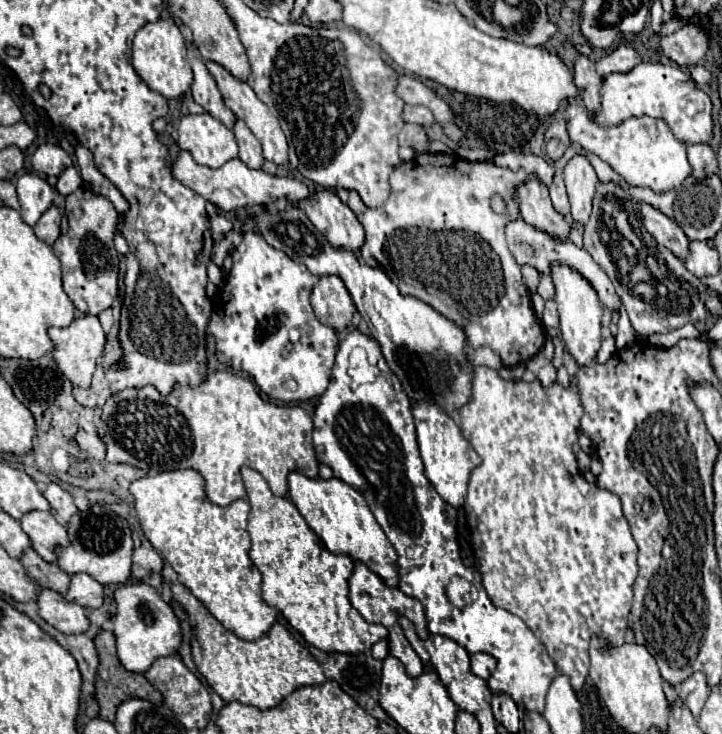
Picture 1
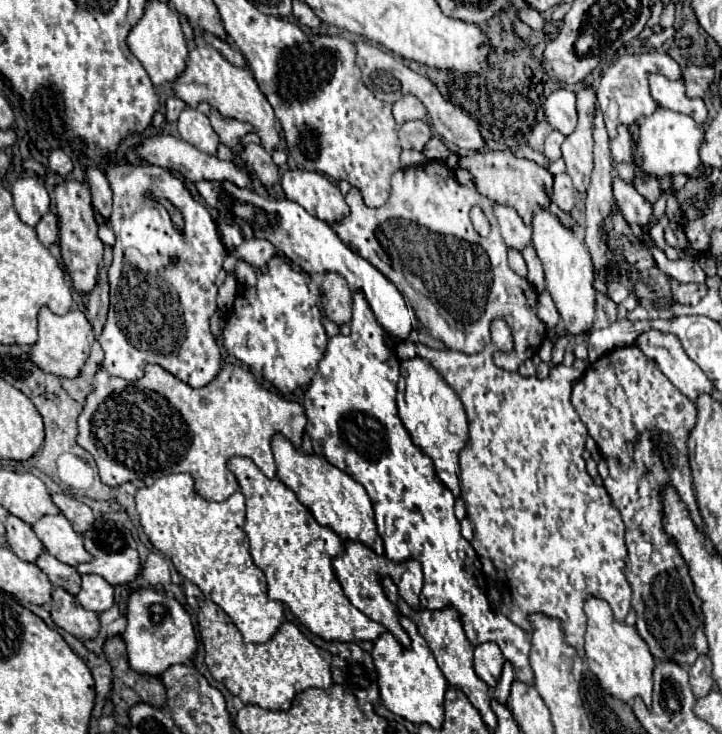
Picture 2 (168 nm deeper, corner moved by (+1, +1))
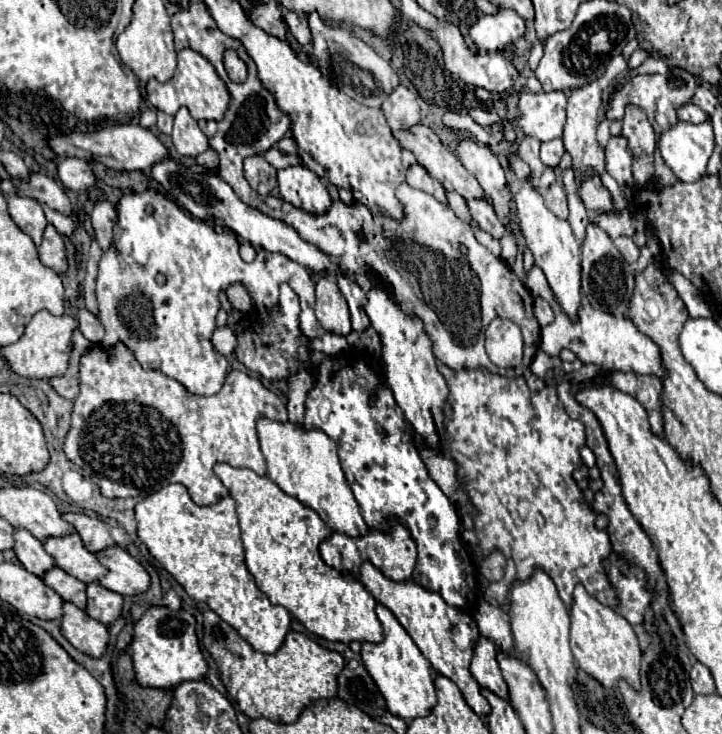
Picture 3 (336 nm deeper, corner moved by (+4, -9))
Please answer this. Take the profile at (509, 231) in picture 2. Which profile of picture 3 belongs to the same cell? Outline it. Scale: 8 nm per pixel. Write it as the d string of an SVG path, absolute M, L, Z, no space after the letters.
M470 199L470 201L466 201L466 205L468 205L470 213L472 213L472 219L474 219L484 231L488 231L494 239L500 239L502 235L510 233L510 231L498 221L492 205L490 205L486 199Z

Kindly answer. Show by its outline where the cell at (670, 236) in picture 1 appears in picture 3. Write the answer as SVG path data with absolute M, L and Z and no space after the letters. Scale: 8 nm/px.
M586 175L586 179L580 181L578 195L590 215L596 213L612 213L612 197L608 189L600 183L598 175Z

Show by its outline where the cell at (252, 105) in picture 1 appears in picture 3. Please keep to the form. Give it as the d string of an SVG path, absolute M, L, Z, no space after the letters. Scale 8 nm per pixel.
M182 49L178 53L178 65L176 65L176 71L170 81L160 83L156 79L150 79L146 83L146 95L148 95L148 101L156 109L160 109L168 115L176 115L178 107L188 107L196 121L198 119L220 121L230 103L230 93L228 93L226 85L222 83L222 79L216 75L216 69L194 49Z

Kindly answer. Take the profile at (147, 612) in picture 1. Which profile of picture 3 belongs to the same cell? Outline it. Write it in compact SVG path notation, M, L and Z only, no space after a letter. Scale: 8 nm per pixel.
M148 607L134 625L134 639L128 649L134 659L136 679L142 687L174 689L184 681L200 681L208 673L208 663L198 645L196 619L184 609L172 611L168 607Z

